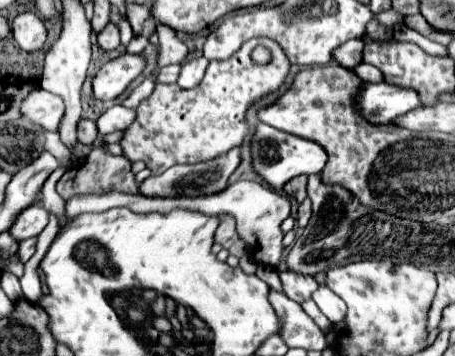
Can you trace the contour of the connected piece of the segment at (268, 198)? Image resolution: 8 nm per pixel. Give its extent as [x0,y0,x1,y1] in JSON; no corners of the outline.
[65,181,291,267]

